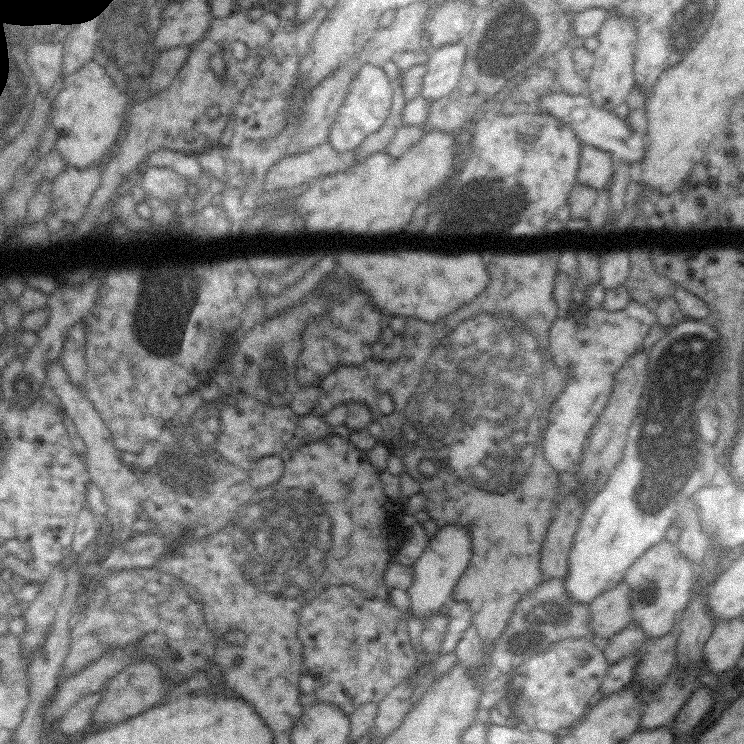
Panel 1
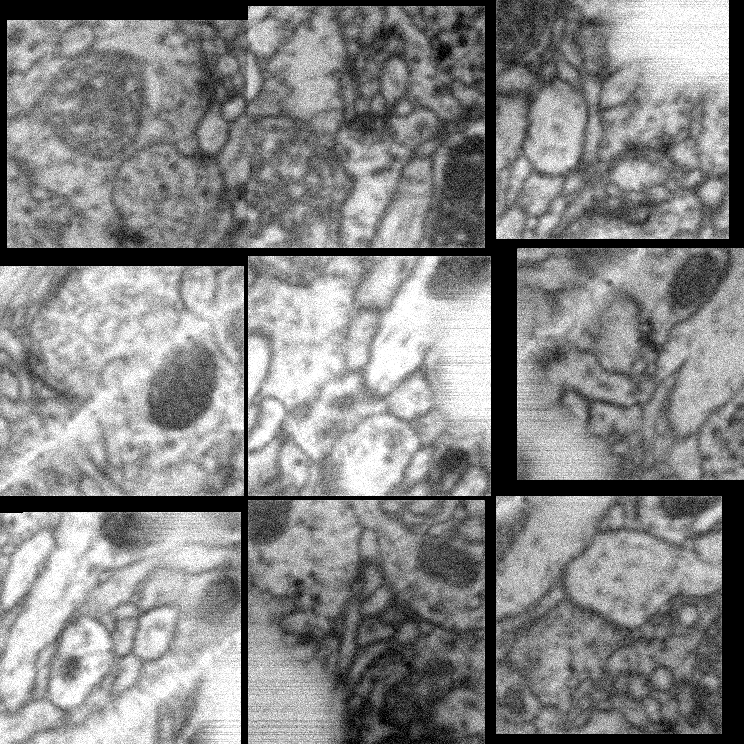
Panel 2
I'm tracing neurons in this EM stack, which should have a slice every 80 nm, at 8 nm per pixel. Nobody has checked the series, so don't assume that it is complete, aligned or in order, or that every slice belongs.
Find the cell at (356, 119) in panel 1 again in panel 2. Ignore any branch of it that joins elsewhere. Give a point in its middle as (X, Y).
(86, 652)

